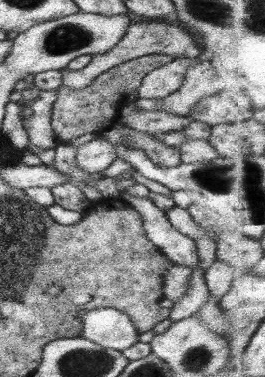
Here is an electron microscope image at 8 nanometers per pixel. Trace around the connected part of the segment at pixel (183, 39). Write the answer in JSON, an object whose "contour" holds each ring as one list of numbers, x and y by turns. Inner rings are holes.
{"contour":[[164,20,131,21,125,35,123,35,123,39,119,40,119,43,113,49,107,51,107,53,93,56,91,62,80,71,71,71,66,68,61,70,62,85,64,87,71,87,71,89,85,89,85,87,89,87,105,71,110,71,113,67,119,66,121,63,131,59,143,58,143,55,154,54,171,56,173,59,192,59,204,55,197,38,185,27,169,24]]}

